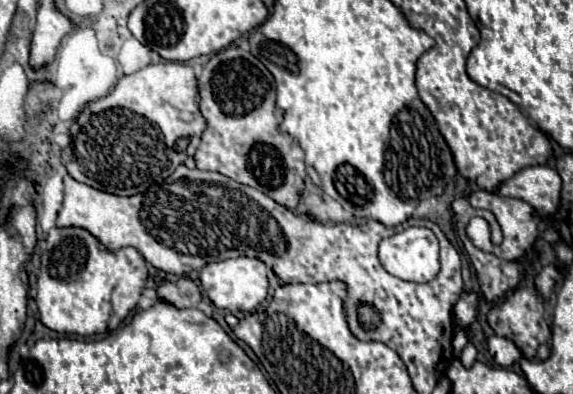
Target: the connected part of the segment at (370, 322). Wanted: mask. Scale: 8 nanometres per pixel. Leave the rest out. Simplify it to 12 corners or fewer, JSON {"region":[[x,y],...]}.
{"region":[[358,303],[358,321],[364,329],[380,325],[380,313],[372,305]]}

